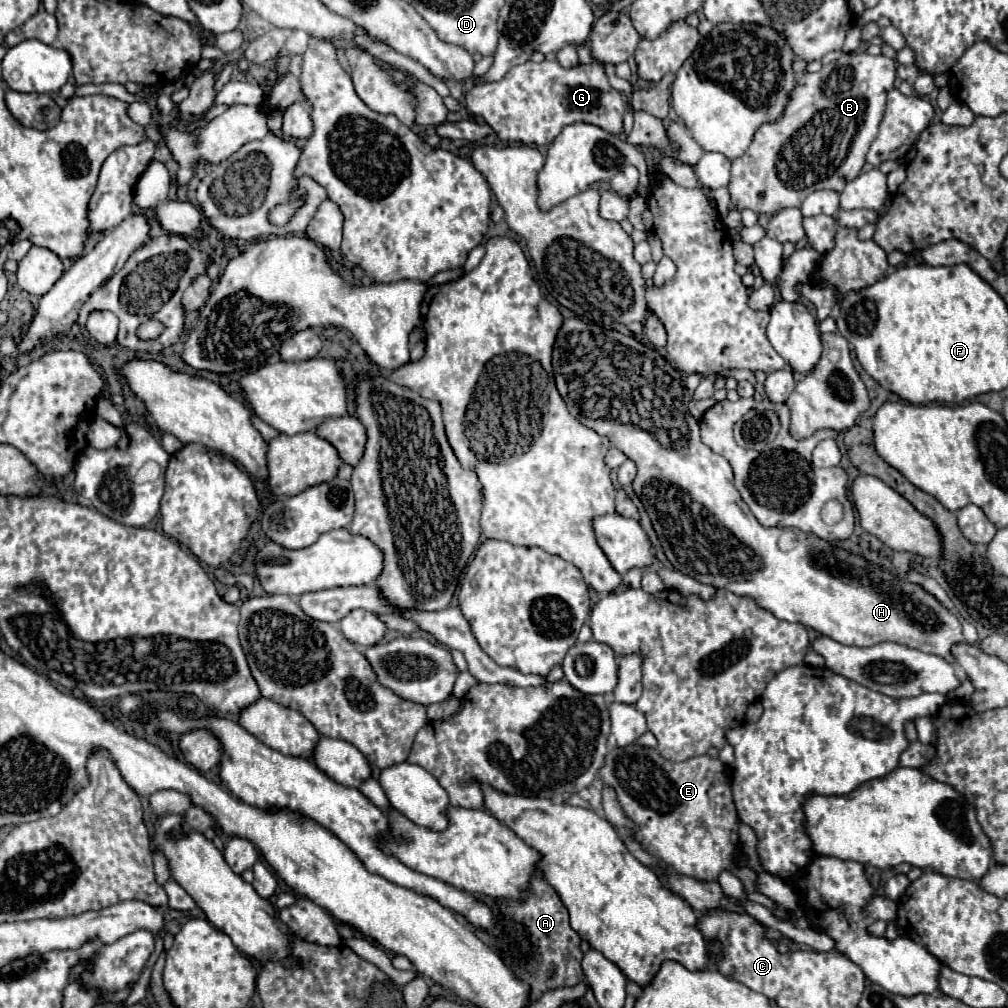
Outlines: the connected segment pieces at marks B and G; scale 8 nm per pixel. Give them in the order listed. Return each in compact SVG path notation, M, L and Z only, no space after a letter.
M849 53L825 65L819 73L805 73L797 81L793 93L789 93L785 113L781 113L777 121L761 125L745 155L731 163L731 181L727 189L733 207L737 211L753 209L759 215L773 215L787 207L799 207L813 191L845 189L845 185L861 173L869 145L877 137L877 127L885 111L885 99L895 83L895 67L895 59L885 55Z
M527 61L515 65L501 81L475 83L465 95L465 105L475 117L483 117L503 143L525 145L549 145L563 127L577 119L619 135L623 131L625 113L625 101L621 93L609 85L601 63L565 69L557 61Z

